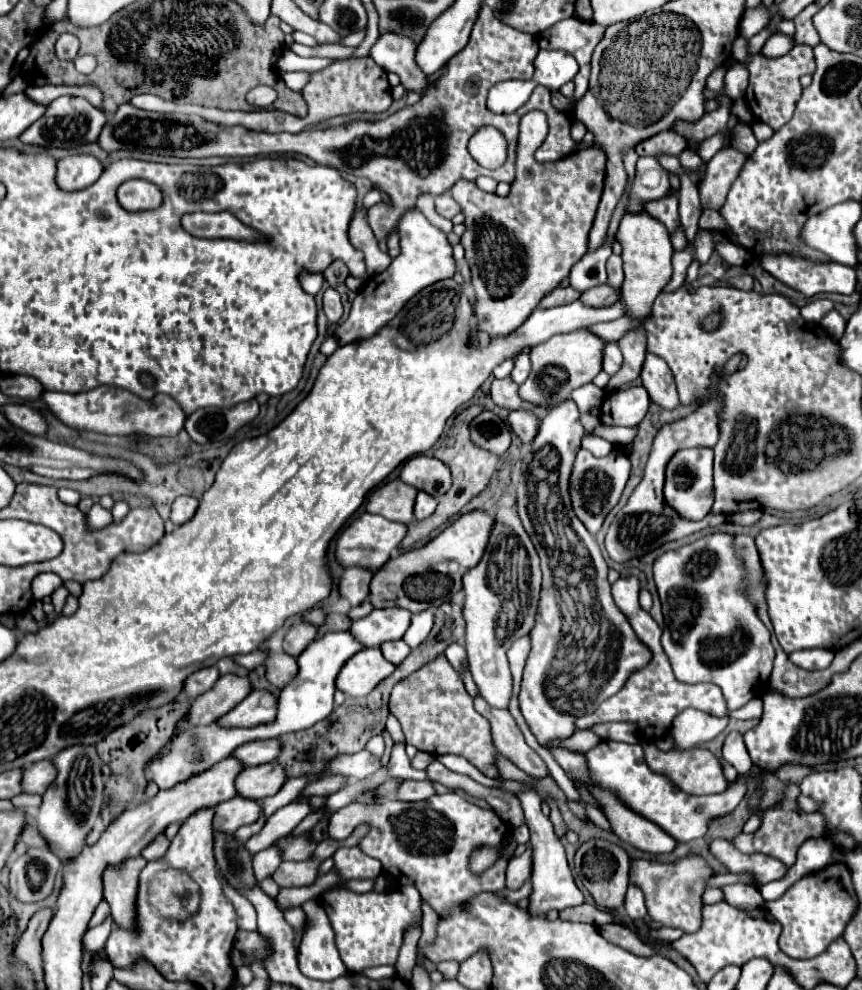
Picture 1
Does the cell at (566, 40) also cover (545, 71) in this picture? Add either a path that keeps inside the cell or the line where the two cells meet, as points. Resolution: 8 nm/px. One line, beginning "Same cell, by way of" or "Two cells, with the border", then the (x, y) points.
Two cells, with the border (541, 48), (562, 50), (576, 59), (579, 71), (573, 81)

